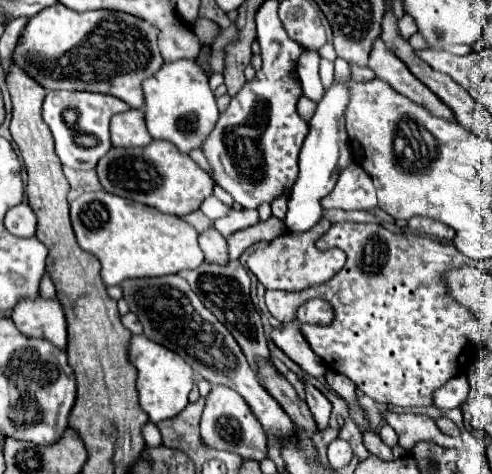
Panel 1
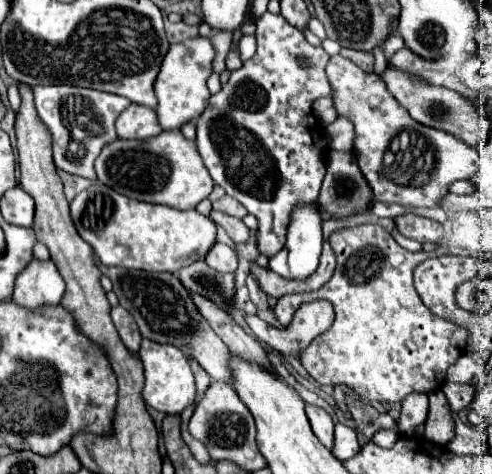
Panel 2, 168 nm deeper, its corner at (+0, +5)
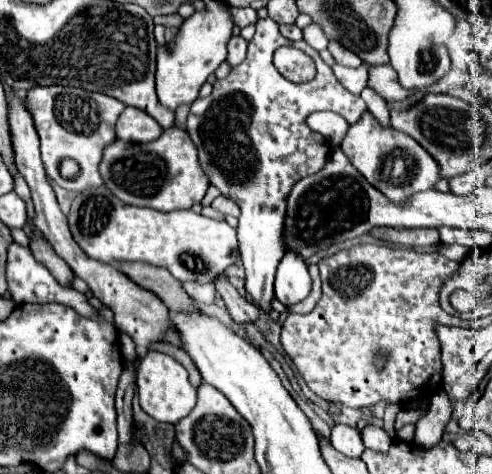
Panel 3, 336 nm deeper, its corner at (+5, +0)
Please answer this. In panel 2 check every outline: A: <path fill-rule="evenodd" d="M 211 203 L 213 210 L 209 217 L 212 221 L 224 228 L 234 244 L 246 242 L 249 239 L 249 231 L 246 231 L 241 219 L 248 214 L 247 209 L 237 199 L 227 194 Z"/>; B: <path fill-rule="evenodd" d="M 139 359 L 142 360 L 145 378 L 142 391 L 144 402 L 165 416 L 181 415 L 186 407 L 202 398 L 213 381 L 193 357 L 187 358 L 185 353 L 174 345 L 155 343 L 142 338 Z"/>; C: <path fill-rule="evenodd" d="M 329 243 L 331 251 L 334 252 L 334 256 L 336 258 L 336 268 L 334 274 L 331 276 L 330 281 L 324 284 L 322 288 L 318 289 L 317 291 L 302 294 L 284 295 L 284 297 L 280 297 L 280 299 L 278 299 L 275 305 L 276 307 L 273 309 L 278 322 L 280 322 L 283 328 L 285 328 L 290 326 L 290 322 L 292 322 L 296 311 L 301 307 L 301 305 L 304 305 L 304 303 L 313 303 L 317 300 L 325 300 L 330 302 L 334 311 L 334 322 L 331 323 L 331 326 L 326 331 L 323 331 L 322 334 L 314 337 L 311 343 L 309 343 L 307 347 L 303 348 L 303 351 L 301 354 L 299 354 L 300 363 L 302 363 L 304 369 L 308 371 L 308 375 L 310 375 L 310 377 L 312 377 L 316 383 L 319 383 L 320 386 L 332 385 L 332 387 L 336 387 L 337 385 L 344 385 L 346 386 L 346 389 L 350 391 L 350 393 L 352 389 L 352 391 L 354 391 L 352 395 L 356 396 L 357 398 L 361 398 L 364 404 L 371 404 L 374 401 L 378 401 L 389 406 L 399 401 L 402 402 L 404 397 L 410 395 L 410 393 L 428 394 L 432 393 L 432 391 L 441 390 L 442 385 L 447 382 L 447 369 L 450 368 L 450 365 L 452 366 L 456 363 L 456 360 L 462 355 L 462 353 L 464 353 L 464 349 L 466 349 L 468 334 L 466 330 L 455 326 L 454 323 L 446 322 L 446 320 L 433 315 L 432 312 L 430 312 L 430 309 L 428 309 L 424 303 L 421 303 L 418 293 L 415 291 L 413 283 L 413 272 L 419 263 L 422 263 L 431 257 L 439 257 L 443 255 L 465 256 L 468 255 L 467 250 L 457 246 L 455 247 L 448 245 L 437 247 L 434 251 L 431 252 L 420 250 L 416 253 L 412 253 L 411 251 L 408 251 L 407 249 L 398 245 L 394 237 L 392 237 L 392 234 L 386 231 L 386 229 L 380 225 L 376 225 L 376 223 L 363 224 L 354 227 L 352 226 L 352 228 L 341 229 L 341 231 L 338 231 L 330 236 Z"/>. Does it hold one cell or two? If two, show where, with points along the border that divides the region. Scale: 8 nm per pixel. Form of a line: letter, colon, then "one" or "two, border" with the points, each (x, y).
A: two, border (213, 210), (231, 214), (240, 220)
B: two, border (189, 358), (188, 364), (193, 374), (197, 399)
C: one

